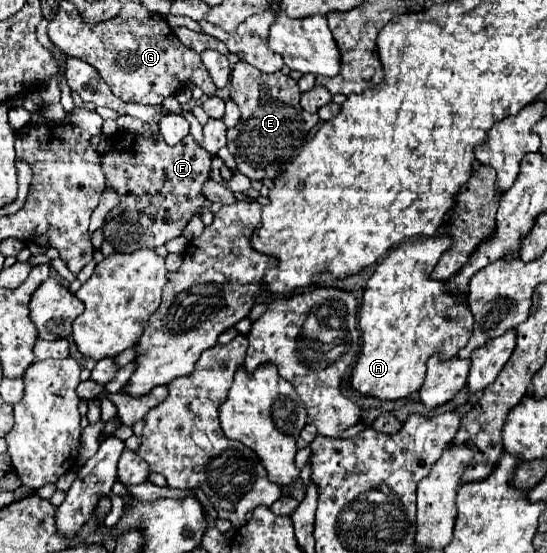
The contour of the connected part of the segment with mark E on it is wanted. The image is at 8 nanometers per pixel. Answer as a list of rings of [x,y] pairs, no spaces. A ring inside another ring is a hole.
[[[244,60],[234,66],[230,98],[238,104],[242,116],[238,126],[228,130],[226,148],[236,158],[238,170],[250,180],[276,178],[282,166],[302,150],[310,130],[320,122],[318,114],[300,108],[300,90],[290,76],[284,76],[282,72],[264,74]]]

